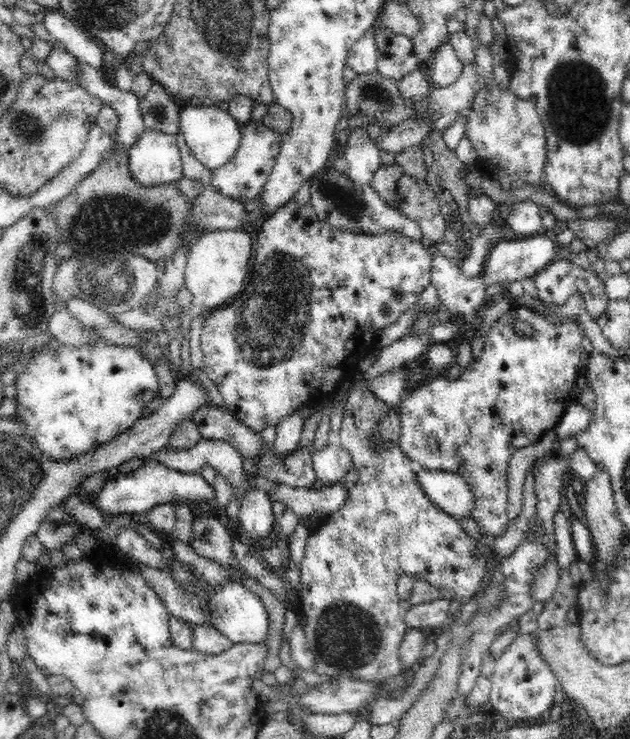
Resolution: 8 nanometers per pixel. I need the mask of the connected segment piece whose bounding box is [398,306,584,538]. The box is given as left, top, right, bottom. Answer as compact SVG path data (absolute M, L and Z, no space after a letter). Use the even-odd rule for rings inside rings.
M524 306L512 307L509 312L504 312L504 316L500 316L490 329L486 333L485 342L483 344L483 350L480 357L472 359L469 366L461 372L461 375L457 379L448 379L445 373L436 373L429 380L426 380L419 388L414 389L411 393L407 393L401 402L400 424L401 434L398 445L405 456L412 462L418 462L422 466L426 466L430 471L448 471L459 474L470 484L472 487L472 493L474 493L474 508L472 508L472 517L479 527L481 532L486 533L490 538L502 535L510 517L507 513L507 476L508 476L508 461L513 456L513 453L518 448L525 448L531 446L530 444L536 444L539 441L550 440L550 437L554 431L557 422L564 414L566 407L572 403L572 388L576 384L576 380L580 372L580 353L584 351L584 347L581 345L581 341L584 340L584 331L580 329L581 324L573 323L572 320L568 320L567 323L552 324L548 322L542 314L536 313L534 310L529 310ZM520 321L528 322L532 327L532 336L526 338L524 336L516 335L514 332L514 326Z

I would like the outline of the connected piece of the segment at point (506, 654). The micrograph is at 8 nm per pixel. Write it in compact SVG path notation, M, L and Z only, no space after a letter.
M522 632L510 646L506 646L502 656L495 660L490 674L491 692L489 695L493 712L501 723L524 722L538 718L546 711L556 711L559 689L557 677L550 666L540 657L534 632Z

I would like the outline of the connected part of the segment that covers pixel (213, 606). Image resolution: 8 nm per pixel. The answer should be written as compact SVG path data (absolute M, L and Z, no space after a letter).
M238 580L220 584L216 588L210 586L206 607L208 607L208 617L210 617L208 626L218 629L218 632L228 637L233 644L265 642L266 636L268 636L268 628L270 628L268 612L262 600Z

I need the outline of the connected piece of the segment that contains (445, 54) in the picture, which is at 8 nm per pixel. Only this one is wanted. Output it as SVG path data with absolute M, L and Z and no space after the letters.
M451 43L441 44L433 58L434 64L432 64L432 70L430 71L432 85L444 88L456 82L464 64L458 59Z

